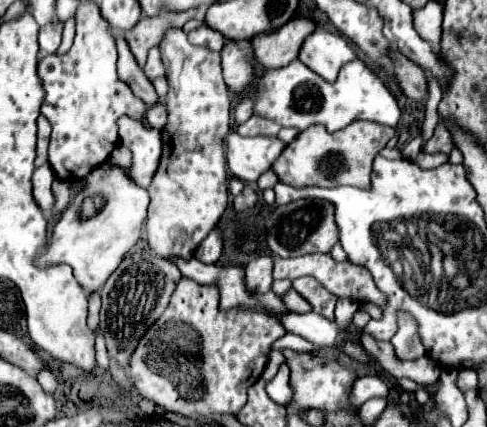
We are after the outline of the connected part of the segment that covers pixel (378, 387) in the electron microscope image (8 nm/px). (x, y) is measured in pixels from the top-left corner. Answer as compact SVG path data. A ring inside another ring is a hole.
M365 375L365 377L355 379L353 383L351 393L349 393L349 407L359 409L367 399L387 397L387 395L389 395L389 387L379 375Z

